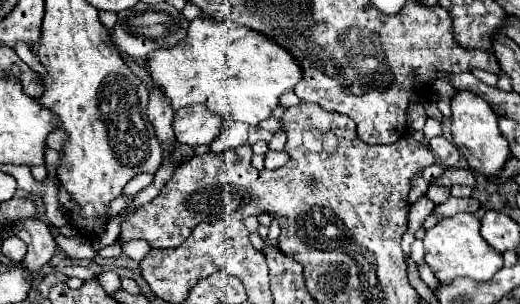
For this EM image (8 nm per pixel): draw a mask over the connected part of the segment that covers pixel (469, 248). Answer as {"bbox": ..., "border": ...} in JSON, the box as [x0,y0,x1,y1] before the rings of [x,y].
{"bbox":[422,214,504,282],"border":[[[456,214],[452,218],[440,220],[436,226],[426,230],[422,242],[426,250],[424,262],[440,282],[450,282],[458,276],[468,276],[472,280],[490,280],[494,272],[504,266],[502,252],[494,250],[480,236],[480,220],[474,214]]]}

